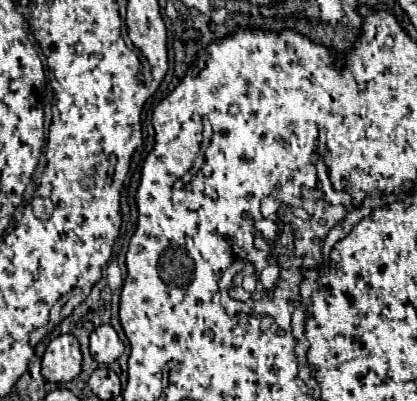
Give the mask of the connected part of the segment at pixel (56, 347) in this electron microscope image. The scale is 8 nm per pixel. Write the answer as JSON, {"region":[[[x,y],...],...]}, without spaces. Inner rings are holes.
{"region":[[[74,335],[52,339],[42,357],[42,375],[52,383],[68,383],[80,373],[82,353]]]}

